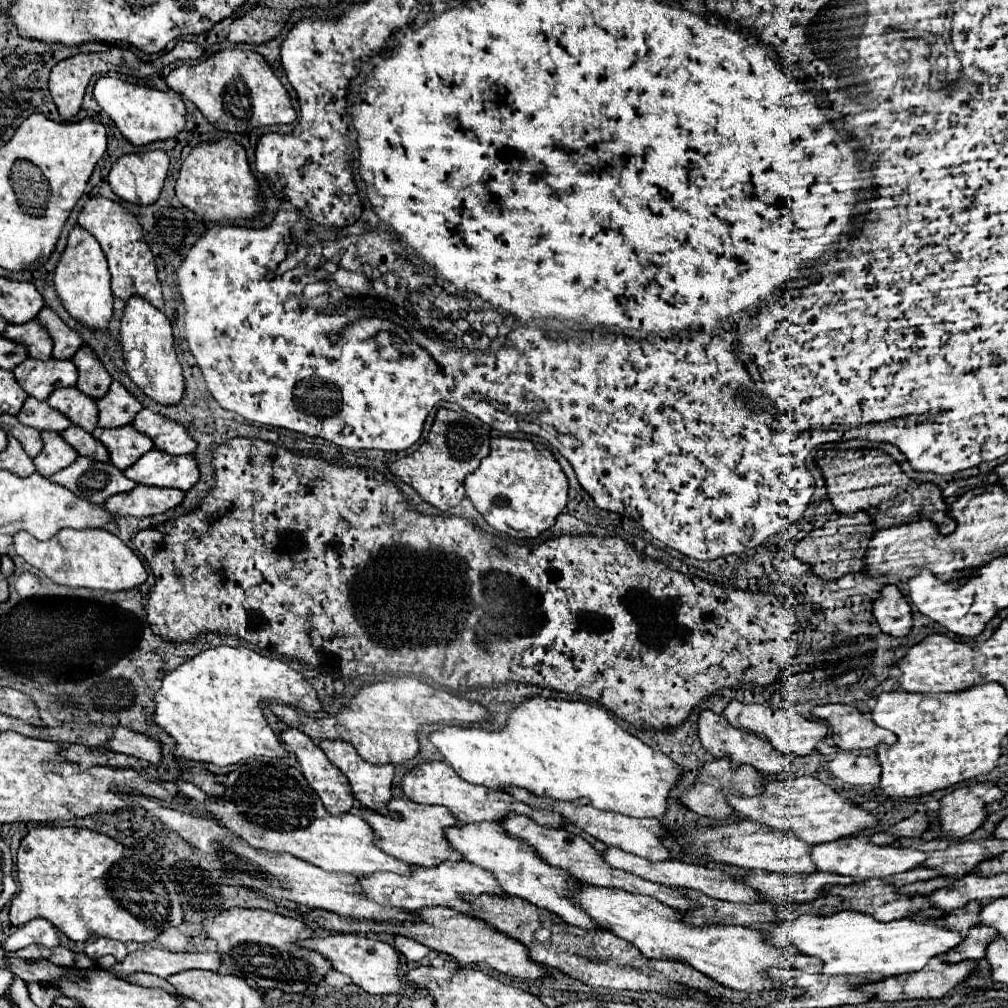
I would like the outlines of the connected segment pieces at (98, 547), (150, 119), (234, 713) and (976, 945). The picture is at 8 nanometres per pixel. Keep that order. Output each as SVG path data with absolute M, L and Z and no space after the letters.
M60 529L52 539L38 541L36 537L18 531L14 535L14 547L24 561L44 571L54 583L68 587L88 587L104 591L132 589L146 581L146 569L140 557L126 547L114 533L106 529Z
M100 77L94 83L94 97L132 145L148 145L152 141L176 137L186 123L186 107L176 91L158 91L146 85L132 85L118 77Z
M208 647L206 651L194 655L186 663L172 669L172 673L166 673L162 679L160 691L154 695L156 711L154 721L160 729L164 729L174 741L174 755L184 757L190 761L204 761L214 765L232 765L247 762L255 758L283 758L286 751L280 747L280 741L276 739L274 731L262 717L260 701L272 699L286 705L296 705L304 711L320 711L320 701L316 697L316 691L310 691L310 683L292 667L288 667L280 659L264 657L252 649L246 647Z
M976 925L968 931L968 937L964 939L964 943L960 943L958 947L954 947L952 951L946 951L942 955L944 961L948 963L956 963L962 959L982 959L984 957L984 949L990 941L994 941L998 935L992 927L984 927L984 925Z

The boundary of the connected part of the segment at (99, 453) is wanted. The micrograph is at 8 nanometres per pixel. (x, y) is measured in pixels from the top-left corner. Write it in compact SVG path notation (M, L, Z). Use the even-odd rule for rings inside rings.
M68 427L66 431L60 433L74 449L78 455L84 455L84 457L92 457L96 461L110 461L108 459L108 449L98 441L94 439L88 431L84 431L82 427Z

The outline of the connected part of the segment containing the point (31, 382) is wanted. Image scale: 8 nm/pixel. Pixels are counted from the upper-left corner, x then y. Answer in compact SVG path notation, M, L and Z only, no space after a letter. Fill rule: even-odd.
M28 357L12 373L16 381L22 385L22 389L30 397L36 397L40 401L46 399L58 385L76 385L76 365L72 361L38 361Z

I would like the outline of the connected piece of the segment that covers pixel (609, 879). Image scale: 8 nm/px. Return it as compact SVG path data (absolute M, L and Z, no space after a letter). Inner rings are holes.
M506 815L500 825L514 837L520 837L522 841L530 843L536 851L536 855L540 855L542 859L546 859L548 865L556 867L556 869L562 869L566 873L570 873L570 877L578 879L580 883L588 883L588 885L600 885L600 887L616 887L616 889L624 889L628 893L644 893L644 895L650 895L654 899L658 899L660 903L672 907L672 909L678 909L678 911L688 911L688 909L694 909L696 903L692 903L690 899L686 899L678 889L672 889L672 887L666 887L666 885L658 885L658 883L652 883L652 881L646 881L646 879L640 879L638 875L632 875L628 871L622 871L622 869L614 869L610 867L602 857L600 853L588 843L584 841L580 835L574 835L574 833L568 833L566 829L548 829L548 827L540 827L538 823L534 823L532 819L524 817L524 815Z

